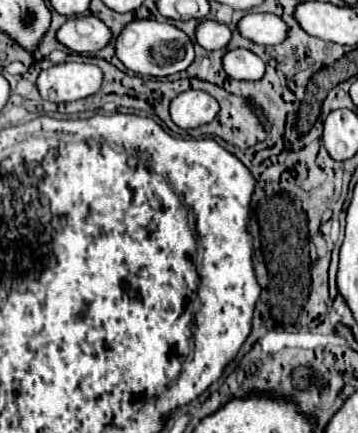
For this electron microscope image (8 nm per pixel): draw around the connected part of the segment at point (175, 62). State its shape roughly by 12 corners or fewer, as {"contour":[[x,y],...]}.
{"contour":[[131,21],[117,57],[149,77],[181,73],[193,41],[171,23]]}

